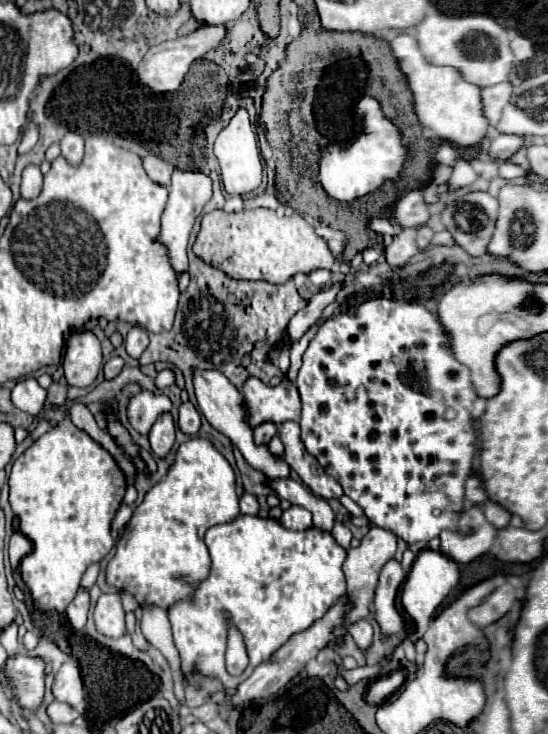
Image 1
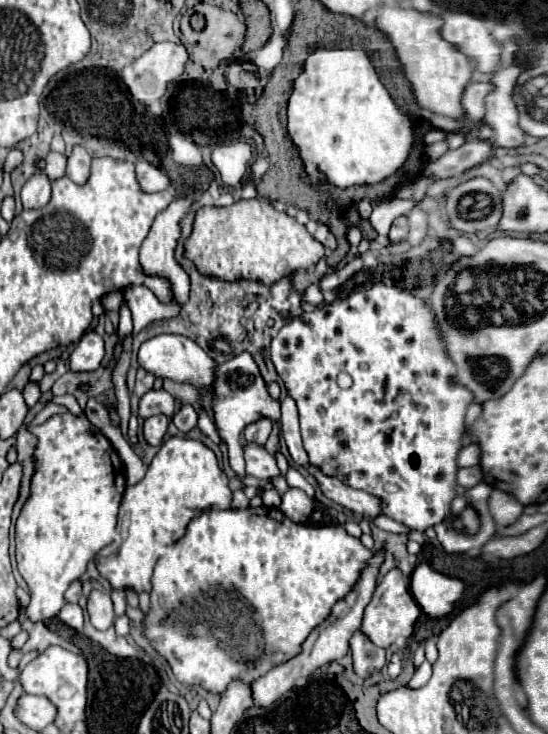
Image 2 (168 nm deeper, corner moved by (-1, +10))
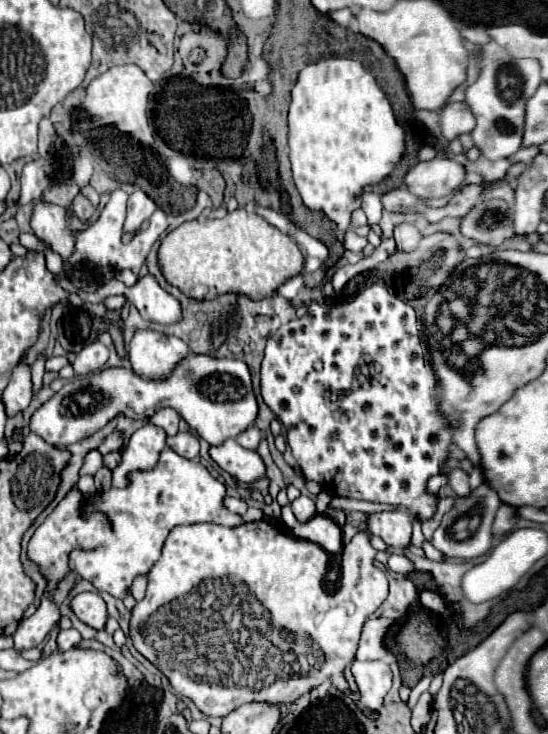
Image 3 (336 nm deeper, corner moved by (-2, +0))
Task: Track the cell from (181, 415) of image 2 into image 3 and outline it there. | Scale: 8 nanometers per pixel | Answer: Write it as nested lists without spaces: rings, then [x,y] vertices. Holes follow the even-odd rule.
[[[178,433],[174,437],[168,437],[168,447],[186,459],[198,457],[198,449],[200,449],[198,437],[192,433]]]

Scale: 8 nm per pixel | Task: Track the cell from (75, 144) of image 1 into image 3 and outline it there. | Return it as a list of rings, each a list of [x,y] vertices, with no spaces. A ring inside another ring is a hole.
[[[76,195],[74,203],[72,203],[72,209],[74,209],[76,217],[78,217],[80,221],[84,221],[84,223],[86,223],[86,221],[92,217],[92,213],[94,213],[90,201],[88,201],[84,195]]]

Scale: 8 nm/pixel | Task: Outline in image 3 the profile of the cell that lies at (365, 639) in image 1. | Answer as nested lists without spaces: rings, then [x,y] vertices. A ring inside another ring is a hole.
[[[354,661],[352,673],[362,695],[362,703],[370,709],[380,709],[392,685],[390,667],[382,661]]]

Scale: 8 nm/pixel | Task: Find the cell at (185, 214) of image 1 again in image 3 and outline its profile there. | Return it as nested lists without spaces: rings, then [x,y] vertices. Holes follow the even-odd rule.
[[[142,277],[134,287],[128,289],[126,299],[136,305],[146,321],[154,323],[174,323],[180,321],[180,303],[166,293],[154,277]]]

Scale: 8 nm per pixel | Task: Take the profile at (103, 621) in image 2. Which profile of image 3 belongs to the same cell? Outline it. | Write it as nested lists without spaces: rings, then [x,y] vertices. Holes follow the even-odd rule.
[[[78,593],[72,601],[70,601],[70,609],[74,611],[74,615],[94,627],[94,629],[104,629],[106,625],[106,603],[98,593]]]

